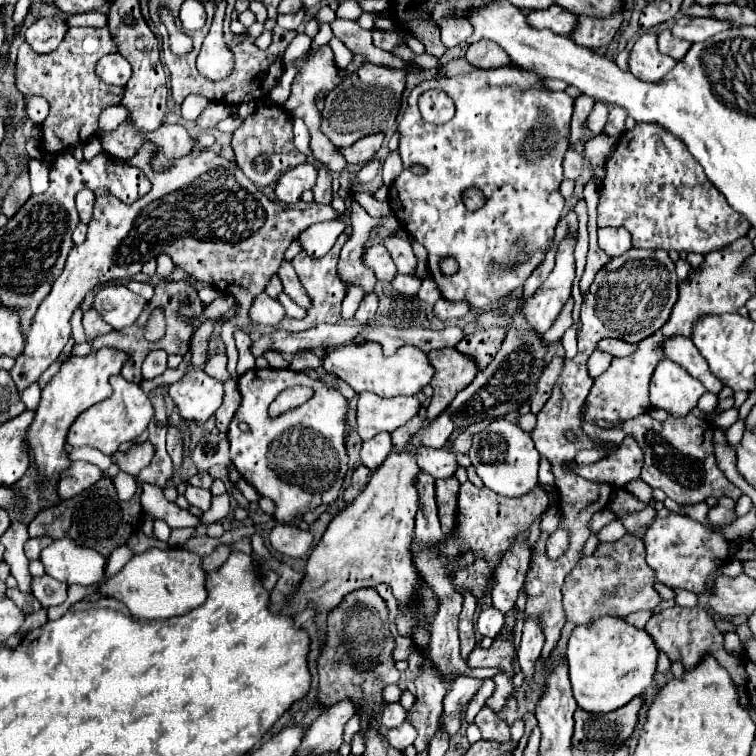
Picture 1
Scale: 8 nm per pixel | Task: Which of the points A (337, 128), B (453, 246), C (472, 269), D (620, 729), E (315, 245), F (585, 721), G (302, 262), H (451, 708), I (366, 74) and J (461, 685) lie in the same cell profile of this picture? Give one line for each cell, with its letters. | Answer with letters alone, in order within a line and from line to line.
A I
B C
D F
E
G
H J

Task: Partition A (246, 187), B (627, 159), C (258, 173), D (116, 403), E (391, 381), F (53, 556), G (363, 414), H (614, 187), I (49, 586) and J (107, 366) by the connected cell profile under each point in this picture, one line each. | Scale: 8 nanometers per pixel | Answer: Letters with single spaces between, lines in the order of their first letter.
A
B H
C
D
E
F
G
I
J

